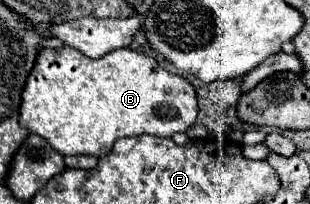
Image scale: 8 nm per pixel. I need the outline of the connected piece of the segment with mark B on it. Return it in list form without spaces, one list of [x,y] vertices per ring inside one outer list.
[[[74,47],[44,49],[36,59],[20,105],[20,125],[30,133],[44,137],[62,155],[94,155],[102,157],[112,151],[114,143],[124,137],[156,135],[172,137],[174,133],[186,133],[196,121],[198,99],[194,87],[180,75],[174,75],[158,65],[156,59],[136,53],[132,49],[116,49],[100,59],[90,59]]]

